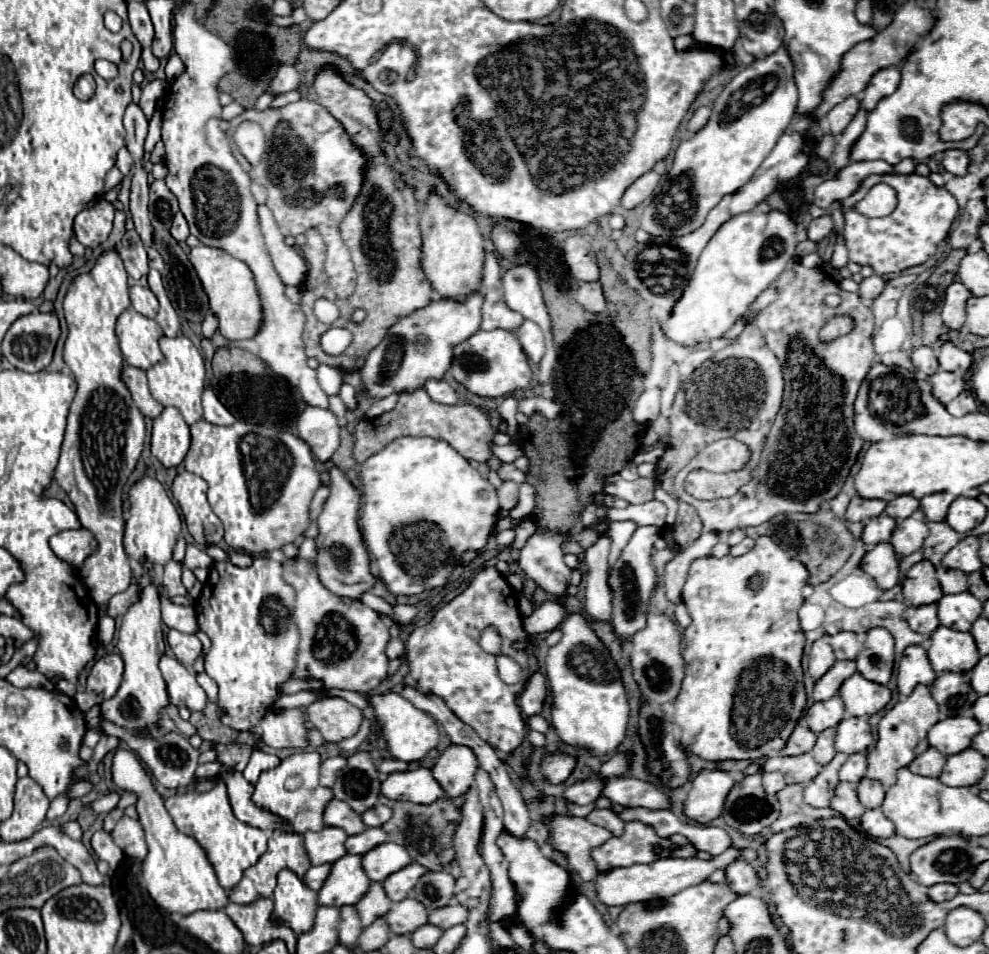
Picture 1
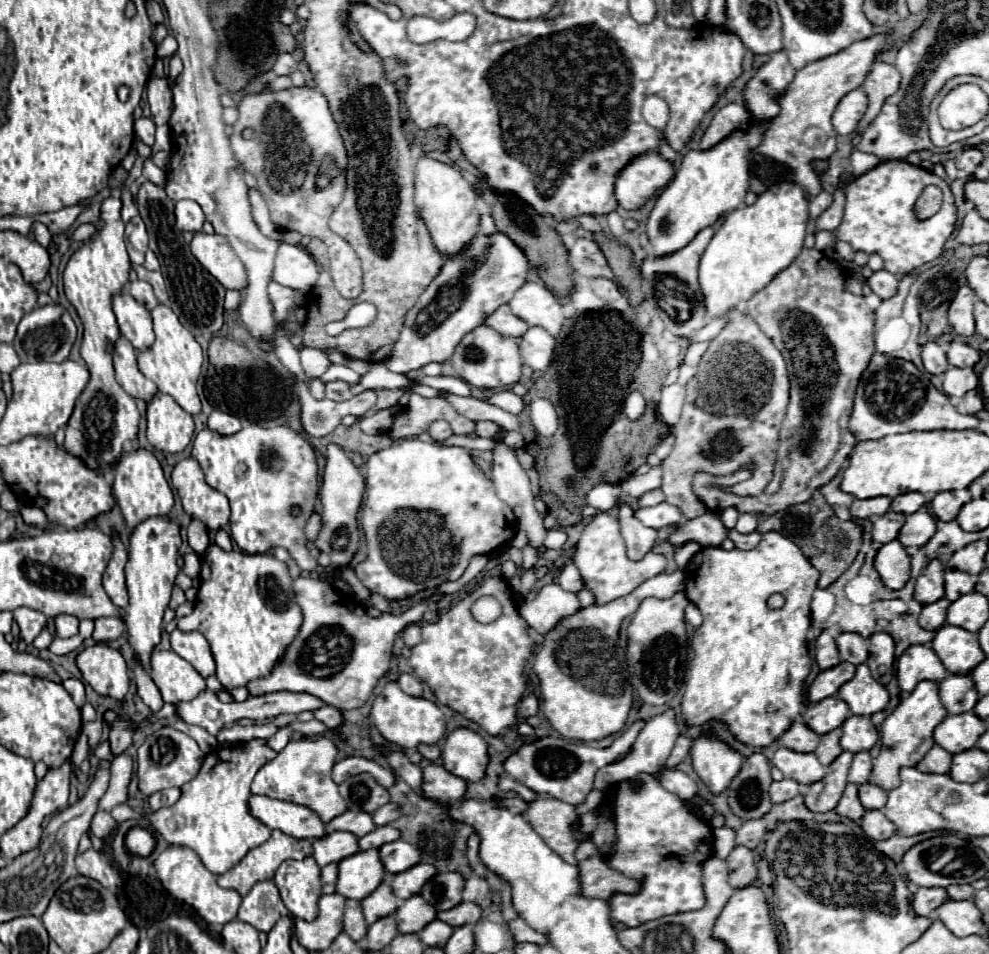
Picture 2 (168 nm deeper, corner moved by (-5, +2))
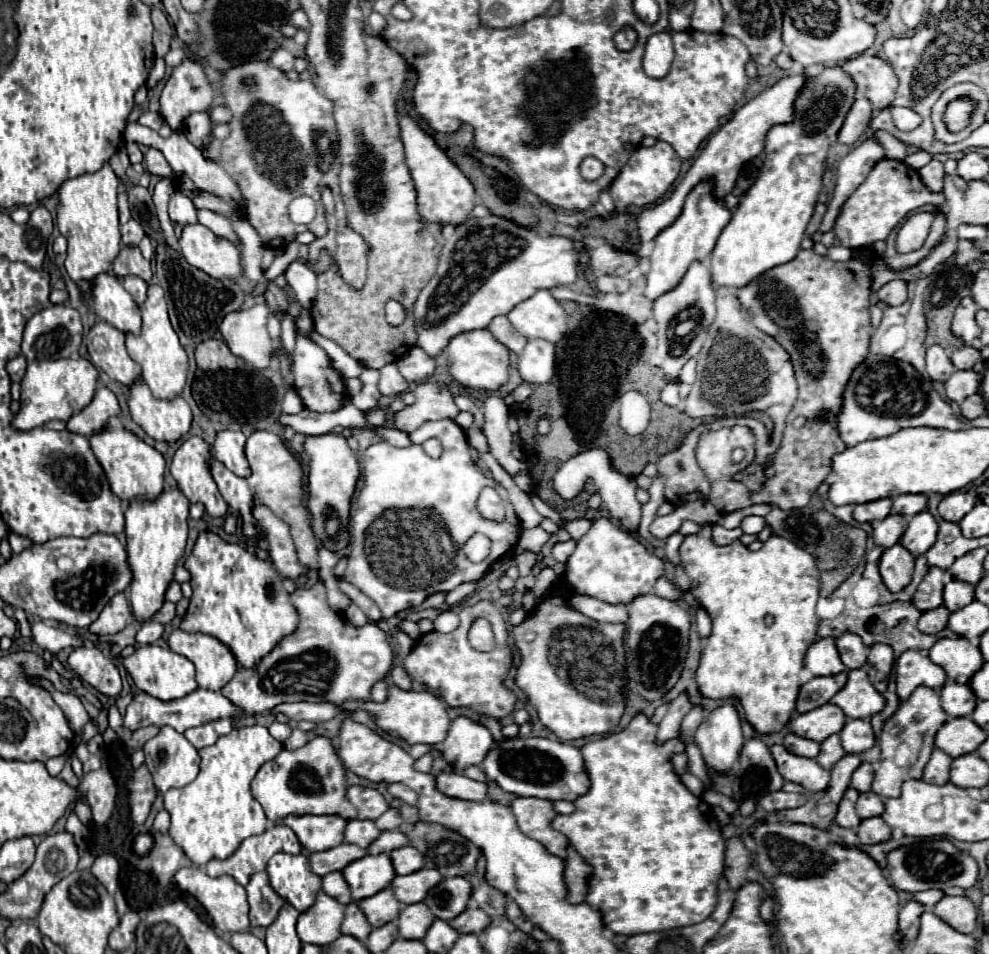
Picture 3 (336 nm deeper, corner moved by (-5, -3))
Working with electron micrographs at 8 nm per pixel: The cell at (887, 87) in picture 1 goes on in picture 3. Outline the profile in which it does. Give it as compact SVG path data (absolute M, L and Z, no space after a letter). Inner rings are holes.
M859 54L843 62L841 68L857 82L857 92L865 96L875 110L883 110L893 102L897 76L883 58Z

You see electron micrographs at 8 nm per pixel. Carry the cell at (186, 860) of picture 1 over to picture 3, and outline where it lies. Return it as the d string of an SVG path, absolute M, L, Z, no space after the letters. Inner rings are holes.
M189 866L189 868L181 868L175 874L175 880L179 884L181 890L193 894L209 912L209 916L213 918L213 924L223 930L223 932L245 932L249 930L249 904L247 904L247 892L243 886L239 886L235 882L235 878L231 876L219 876L219 878L211 878L205 874L203 868L199 866Z

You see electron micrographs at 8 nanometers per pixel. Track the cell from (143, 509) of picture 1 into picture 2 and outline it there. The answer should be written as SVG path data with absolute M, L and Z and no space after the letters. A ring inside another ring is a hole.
M145 449L133 451L125 457L121 457L117 461L117 465L113 467L113 471L115 471L113 493L115 493L115 499L121 507L121 513L127 521L129 529L135 529L135 525L139 525L141 521L145 521L149 517L171 515L173 505L175 505L173 491L171 491L165 475L163 475L163 469L161 469L161 465L153 453L149 453Z

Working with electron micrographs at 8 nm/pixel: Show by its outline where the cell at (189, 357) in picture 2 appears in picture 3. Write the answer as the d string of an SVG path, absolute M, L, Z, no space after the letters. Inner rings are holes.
M149 284L147 298L139 306L141 308L141 332L125 334L125 346L129 356L141 366L143 380L155 394L155 398L175 398L181 394L187 378L187 354L179 344L179 336L171 328L167 316L167 302L163 298L163 290L159 284Z

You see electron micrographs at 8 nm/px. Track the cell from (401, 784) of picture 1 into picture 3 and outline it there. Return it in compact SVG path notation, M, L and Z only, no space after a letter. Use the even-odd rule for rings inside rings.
M443 772L437 776L437 788L453 798L463 800L485 800L487 798L487 784L475 782L471 778L465 778L457 772Z

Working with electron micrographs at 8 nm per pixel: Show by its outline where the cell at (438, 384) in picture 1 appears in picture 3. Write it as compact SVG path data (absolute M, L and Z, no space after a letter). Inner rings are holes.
M413 346L407 354L403 354L403 358L397 360L397 368L409 382L427 382L435 372L435 360L419 346Z

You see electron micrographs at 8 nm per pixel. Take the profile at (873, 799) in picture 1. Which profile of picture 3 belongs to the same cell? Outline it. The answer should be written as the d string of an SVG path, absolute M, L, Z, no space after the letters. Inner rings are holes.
M863 792L859 794L857 800L857 814L861 818L873 818L873 816L881 816L885 810L885 800L881 796L877 796L875 792Z

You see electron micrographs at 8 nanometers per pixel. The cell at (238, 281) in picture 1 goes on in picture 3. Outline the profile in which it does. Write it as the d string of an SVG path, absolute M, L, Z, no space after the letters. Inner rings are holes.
M199 222L183 226L179 248L191 266L213 278L237 278L241 274L239 248L233 242L215 236Z

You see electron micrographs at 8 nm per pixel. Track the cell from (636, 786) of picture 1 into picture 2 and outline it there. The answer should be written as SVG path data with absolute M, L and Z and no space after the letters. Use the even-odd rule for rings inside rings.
M663 769L657 775L657 781L671 793L675 793L677 797L683 797L683 801L689 801L691 797L695 797L697 793L697 785L691 777L687 777L683 771L671 771L671 769Z

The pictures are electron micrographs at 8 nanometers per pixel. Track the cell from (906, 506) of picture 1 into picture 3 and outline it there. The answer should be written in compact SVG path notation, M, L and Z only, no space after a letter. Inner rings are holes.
M903 494L893 500L893 512L903 516L915 516L927 508L925 494Z

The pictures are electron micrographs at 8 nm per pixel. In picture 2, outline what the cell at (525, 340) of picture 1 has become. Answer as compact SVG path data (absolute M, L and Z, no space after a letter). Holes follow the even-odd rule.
M529 327L523 337L517 339L523 363L533 371L545 371L553 359L555 337L551 337L545 329Z

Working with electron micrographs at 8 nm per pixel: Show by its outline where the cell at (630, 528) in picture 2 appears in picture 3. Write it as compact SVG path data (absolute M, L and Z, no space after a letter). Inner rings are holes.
M585 452L585 454L577 454L571 460L567 460L555 474L553 478L553 488L557 490L557 494L565 500L571 500L579 494L579 490L583 488L585 480L591 478L595 482L595 486L599 488L599 494L603 498L603 506L607 508L607 512L611 514L613 520L619 520L623 528L627 528L629 532L635 532L639 526L639 518L641 518L641 504L635 498L637 492L637 482L631 476L625 476L621 472L615 470L613 460L609 456L609 452Z

